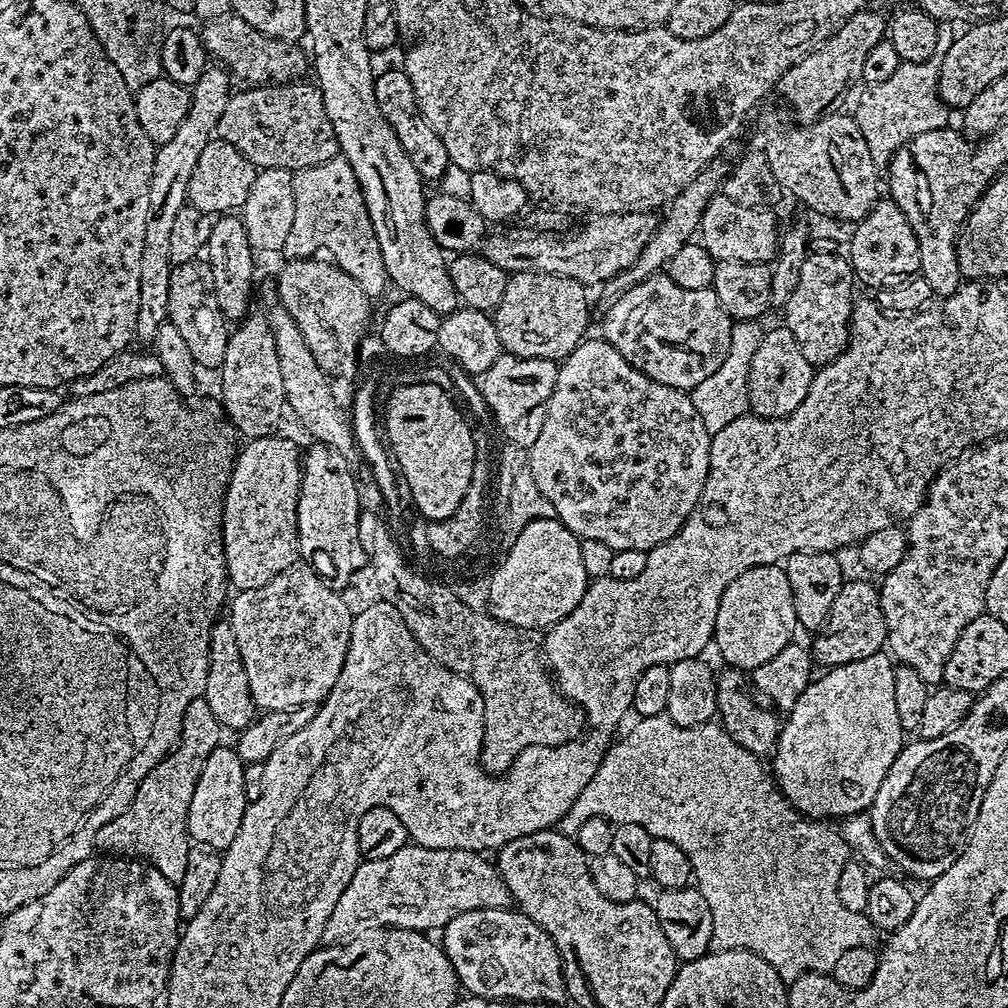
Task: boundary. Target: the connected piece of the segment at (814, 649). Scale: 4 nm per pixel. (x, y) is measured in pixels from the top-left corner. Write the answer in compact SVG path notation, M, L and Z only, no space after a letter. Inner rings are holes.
M845 579L838 590L838 598L834 598L834 606L830 606L830 614L824 621L824 627L815 636L816 641L810 644L810 651L817 665L849 664L855 660L870 658L870 654L881 651L888 639L888 631L877 585L867 584L864 580Z

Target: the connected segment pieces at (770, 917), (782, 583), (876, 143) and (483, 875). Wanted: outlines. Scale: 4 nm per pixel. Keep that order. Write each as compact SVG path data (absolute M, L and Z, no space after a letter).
M665 714L662 716L651 716L650 718L639 718L636 725L621 738L613 743L604 754L604 762L599 771L596 772L591 783L574 802L574 806L560 820L559 831L564 835L575 837L578 826L586 822L586 818L591 816L605 816L607 820L616 824L637 824L647 830L653 838L674 842L690 858L692 863L692 875L695 883L700 889L702 898L706 898L706 906L710 906L710 914L714 918L714 930L712 931L712 948L717 952L726 950L746 950L758 954L768 965L775 970L777 977L785 982L797 980L805 972L831 973L838 958L845 954L846 950L851 950L860 945L867 945L871 936L874 936L872 924L863 912L851 912L838 902L838 874L842 874L845 864L850 860L850 849L839 835L832 832L819 832L815 823L809 822L801 816L795 808L791 807L784 795L776 787L773 777L769 775L760 765L761 757L757 753L746 750L730 734L724 731L719 723L701 723L692 732L684 732L685 725L672 719Z
M780 564L754 566L738 574L738 578L726 586L722 602L718 602L714 648L720 651L729 669L751 670L770 662L774 654L793 643L792 631L797 628L790 578L783 567Z
M935 61L902 62L893 77L864 90L866 92L861 96L856 112L854 111L854 119L876 163L887 163L893 153L912 136L949 125L949 109L940 103L936 95L938 76L939 65Z
M409 842L402 850L394 850L390 858L364 860L357 864L354 878L342 890L334 914L326 922L320 935L320 944L335 946L364 931L365 928L401 928L411 932L427 933L428 928L443 929L458 914L479 908L507 908L510 904L508 887L502 882L491 859L483 860L479 851L461 848L429 848L427 843Z

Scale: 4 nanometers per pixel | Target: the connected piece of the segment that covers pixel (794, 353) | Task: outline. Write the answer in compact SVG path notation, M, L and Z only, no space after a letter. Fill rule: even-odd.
M787 326L772 328L763 333L754 358L750 359L748 380L748 407L751 415L761 420L783 420L794 415L806 398L804 364L806 354L798 350L794 334Z

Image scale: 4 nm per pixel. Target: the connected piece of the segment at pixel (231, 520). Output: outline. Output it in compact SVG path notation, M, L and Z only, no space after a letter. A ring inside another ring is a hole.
M279 435L263 436L257 440L249 439L248 444L240 452L240 457L235 457L234 463L230 468L228 477L228 486L224 489L224 569L228 571L228 583L233 589L245 592L246 590L254 590L266 586L266 582L270 582L274 578L278 578L278 574L282 574L288 568L293 567L297 563L300 556L300 539L298 538L298 498L300 497L300 473L302 471L302 452L292 440L280 440Z

